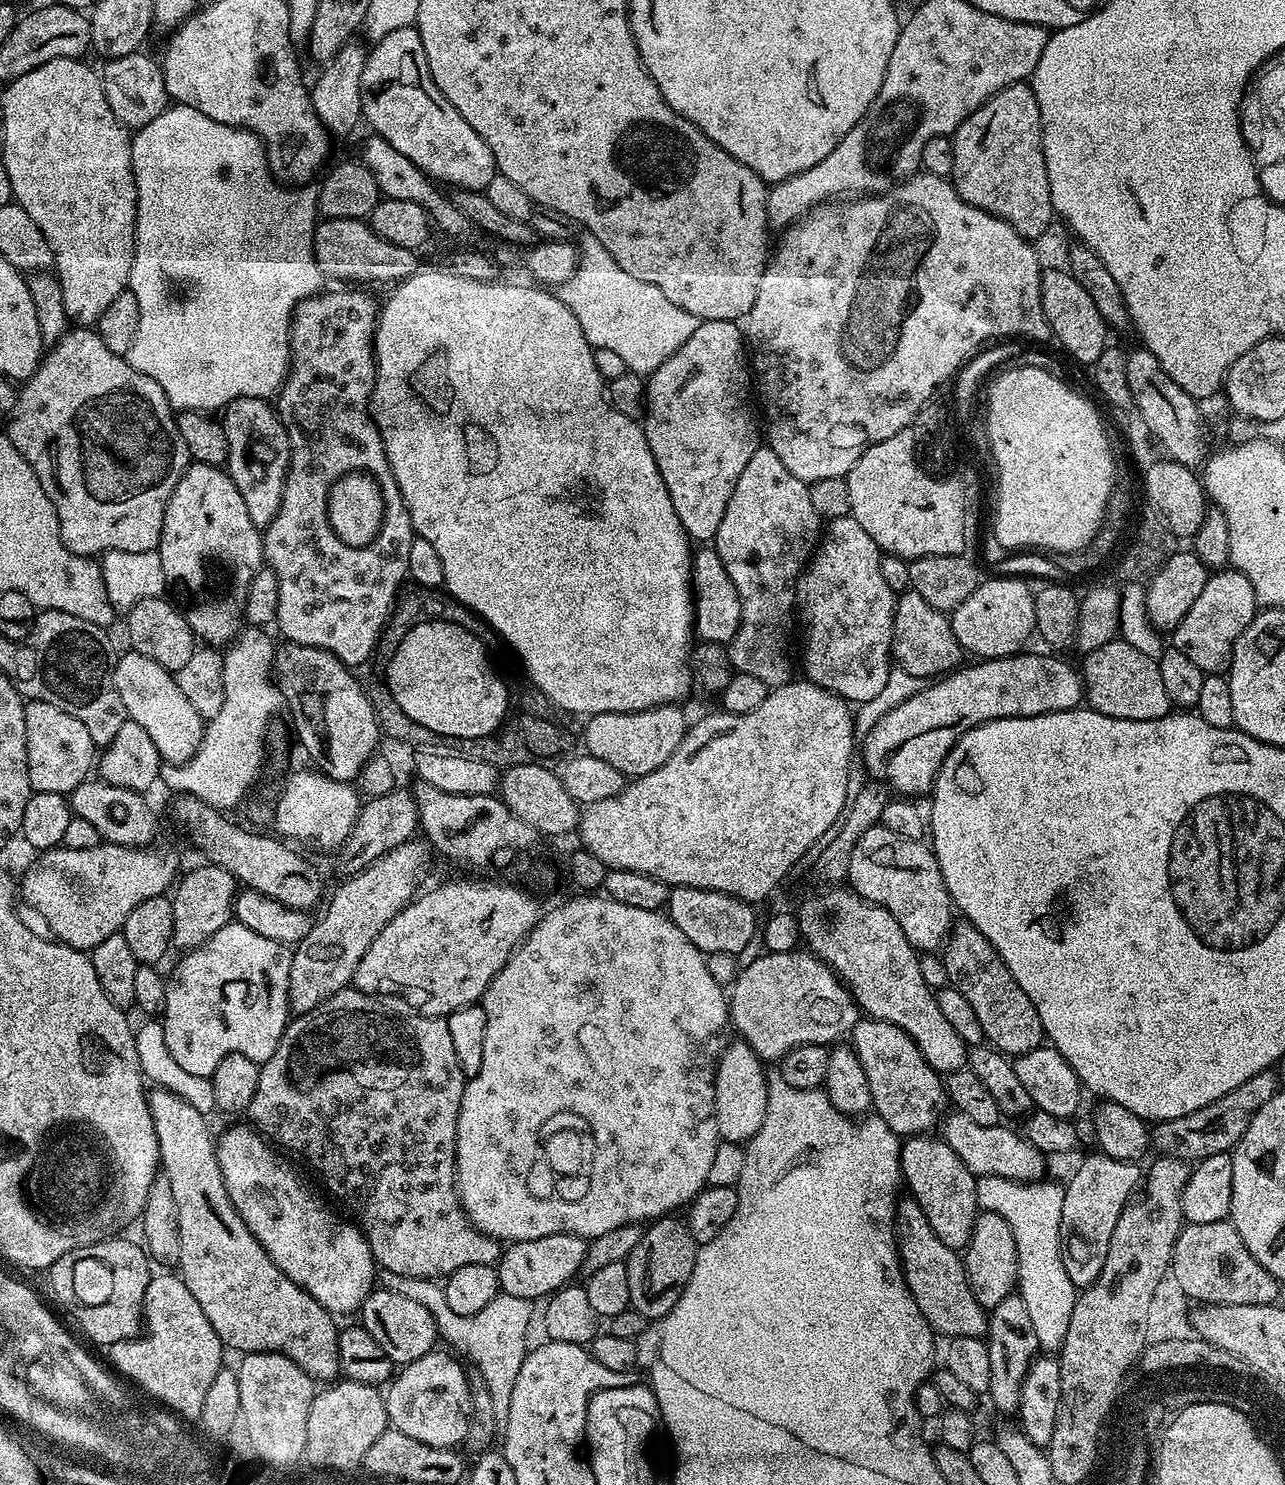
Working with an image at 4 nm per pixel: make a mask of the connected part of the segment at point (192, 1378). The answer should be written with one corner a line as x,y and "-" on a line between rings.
176,1274
153,1275
149,1279
144,1319
146,1331
143,1334
134,1340
111,1345
112,1364
117,1369
112,1368
121,1377
129,1376
134,1383
141,1384
153,1401
176,1412
185,1421
195,1421
202,1414
202,1401
206,1399
206,1390
210,1390
210,1382
214,1382
225,1363
224,1343
218,1338
214,1326
210,1326
210,1318
202,1314
198,1298
190,1294
184,1281

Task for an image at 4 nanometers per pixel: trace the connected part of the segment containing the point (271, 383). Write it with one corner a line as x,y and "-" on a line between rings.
173,103
165,108
162,114
158,114
158,118
154,118
154,122
146,122
146,126
135,129
131,141
132,173
136,179
136,249
134,250
134,266
130,266
128,288
138,298
138,334
134,334
134,346
130,346
126,357
130,362
130,366
134,366
134,370
154,378
154,382
158,382
158,386
162,386
169,404
172,405
173,409
180,412
216,414
227,408
230,401
238,400
243,396
253,396
259,400
268,400
275,397
288,376
288,366
292,362
292,351
288,345
290,342
290,330
292,329
292,313
295,312
297,304
301,304
306,298
317,295
326,284
326,279
322,270
318,268
318,262
315,261
314,254
314,236
318,223
317,189
315,187
312,188
312,186
285,186
268,169
268,153
264,147
264,141
259,136
254,135
253,132
247,132
245,128
235,128
229,124
214,122
214,118
206,118
206,114
202,114
202,110
194,110
194,106

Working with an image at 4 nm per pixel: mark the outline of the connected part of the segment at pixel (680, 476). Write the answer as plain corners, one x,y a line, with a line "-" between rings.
702,322
696,328
694,334
690,334
690,338
686,342
682,342
682,346
678,350
674,350
674,354
670,358
666,358
666,362
662,366
658,366
658,370
647,377
646,387
648,389
648,407
646,409
646,415
642,421
642,427
646,434
646,442
650,446
650,454
654,454
654,462
658,462
658,470
662,474
662,482
666,482
666,490
670,494
670,498
674,502
674,514
678,514
678,522
682,522
682,526
688,531
689,537
693,541
704,540
700,542
708,542
713,539
714,534
718,530
720,525
720,516
726,514
726,502
730,498
730,494
734,494
734,486
736,485
736,476
742,474
742,470
746,466
746,462
750,462
750,454
754,447
754,441
752,441
752,396
754,400
754,384
751,379
744,380
744,368
746,372
746,336
743,331
738,330
736,332
737,325
732,322

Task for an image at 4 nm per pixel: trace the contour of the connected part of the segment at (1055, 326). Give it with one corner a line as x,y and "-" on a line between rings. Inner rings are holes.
1063,267
1052,268
1043,273
1040,278
1040,289
1042,290
1042,310
1048,320
1051,335
1084,366
1091,366
1102,354
1106,347
1104,340
1110,335
1109,329
1104,323
1102,314
1098,314
1098,306
1090,299
1090,294
1078,286
1078,282
1072,277
1072,273

